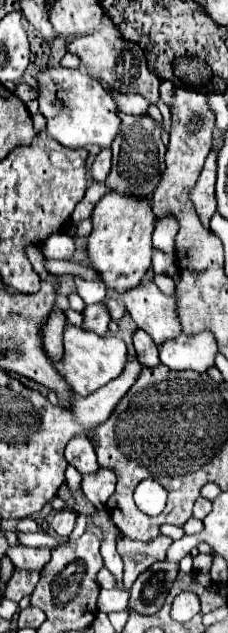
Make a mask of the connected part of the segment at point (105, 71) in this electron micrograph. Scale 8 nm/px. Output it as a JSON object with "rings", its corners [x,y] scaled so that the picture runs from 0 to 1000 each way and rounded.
{"rings":[[[465,39],[447,43],[439,49],[412,49],[412,55],[368,55],[368,58],[342,58],[325,62],[307,71],[298,71],[298,81],[316,84],[342,84],[342,90],[360,93],[360,100],[377,103],[386,115],[421,125],[447,125],[465,131],[509,131],[518,125],[535,128],[535,137],[526,144],[588,144],[588,147],[614,147],[623,153],[640,153],[658,163],[684,163],[702,156],[702,125],[684,122],[684,115],[667,115],[649,109],[649,100],[640,100],[640,90],[632,90],[632,81],[596,71],[596,68],[570,68],[570,65],[544,65],[526,62],[526,52],[518,52],[518,43],[500,39]]]}

